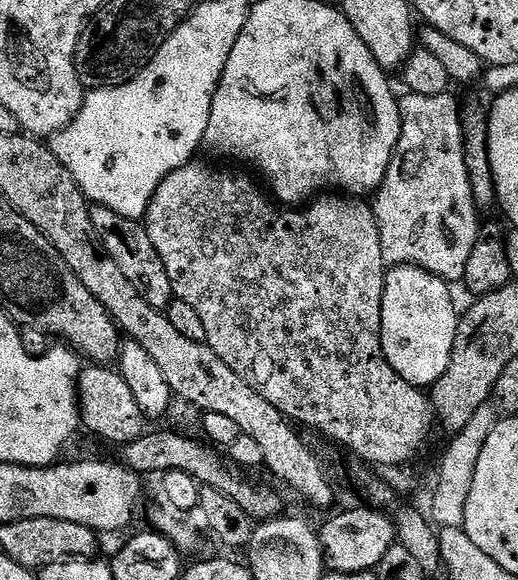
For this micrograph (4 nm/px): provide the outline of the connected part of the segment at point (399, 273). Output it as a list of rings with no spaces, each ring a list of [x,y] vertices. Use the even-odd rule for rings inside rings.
[[[395,266],[387,269],[382,301],[382,347],[392,368],[408,384],[433,387],[450,363],[458,331],[459,311],[454,311],[451,287],[419,266]]]

